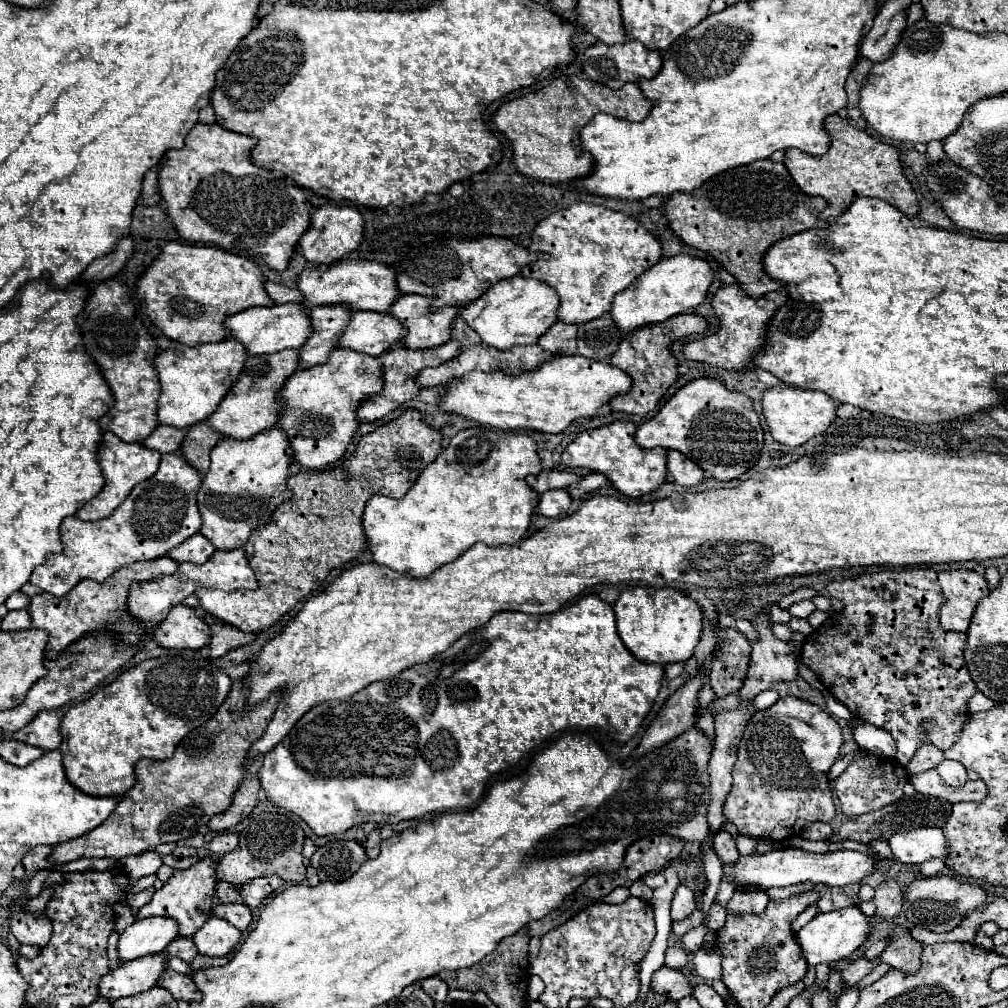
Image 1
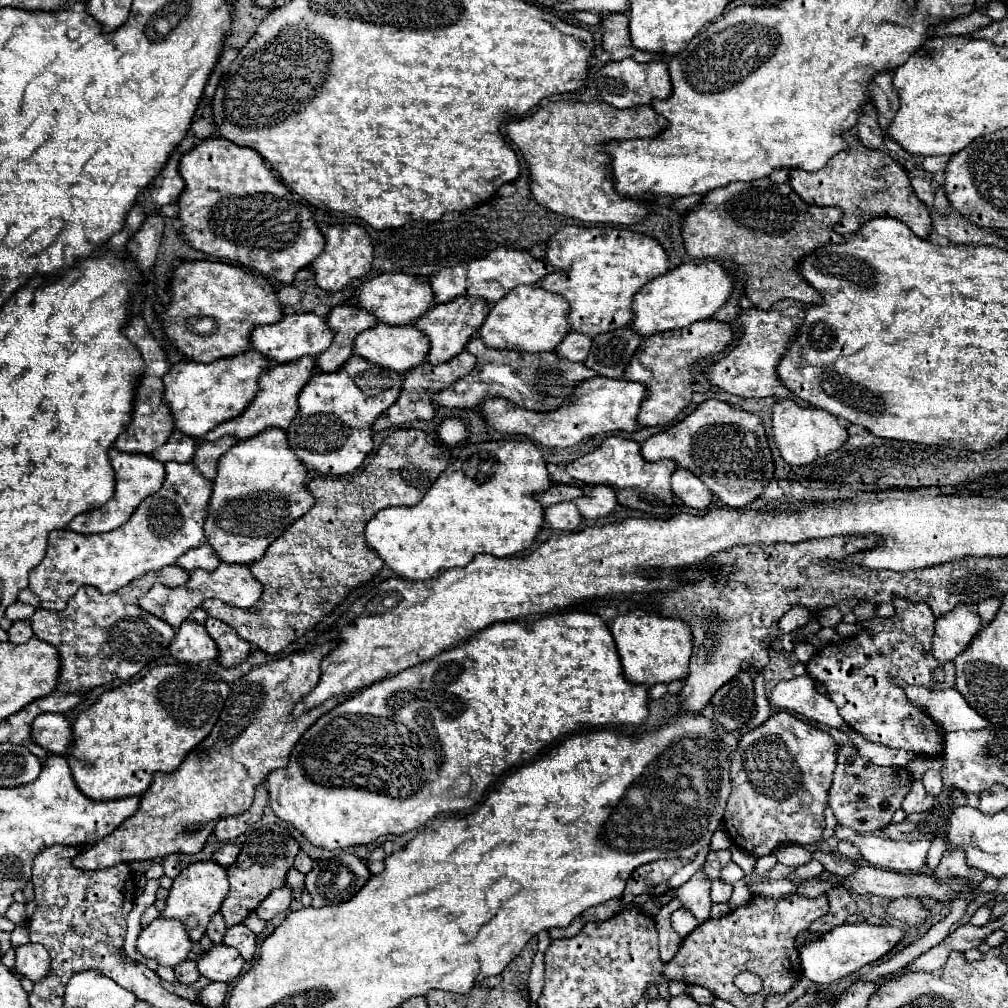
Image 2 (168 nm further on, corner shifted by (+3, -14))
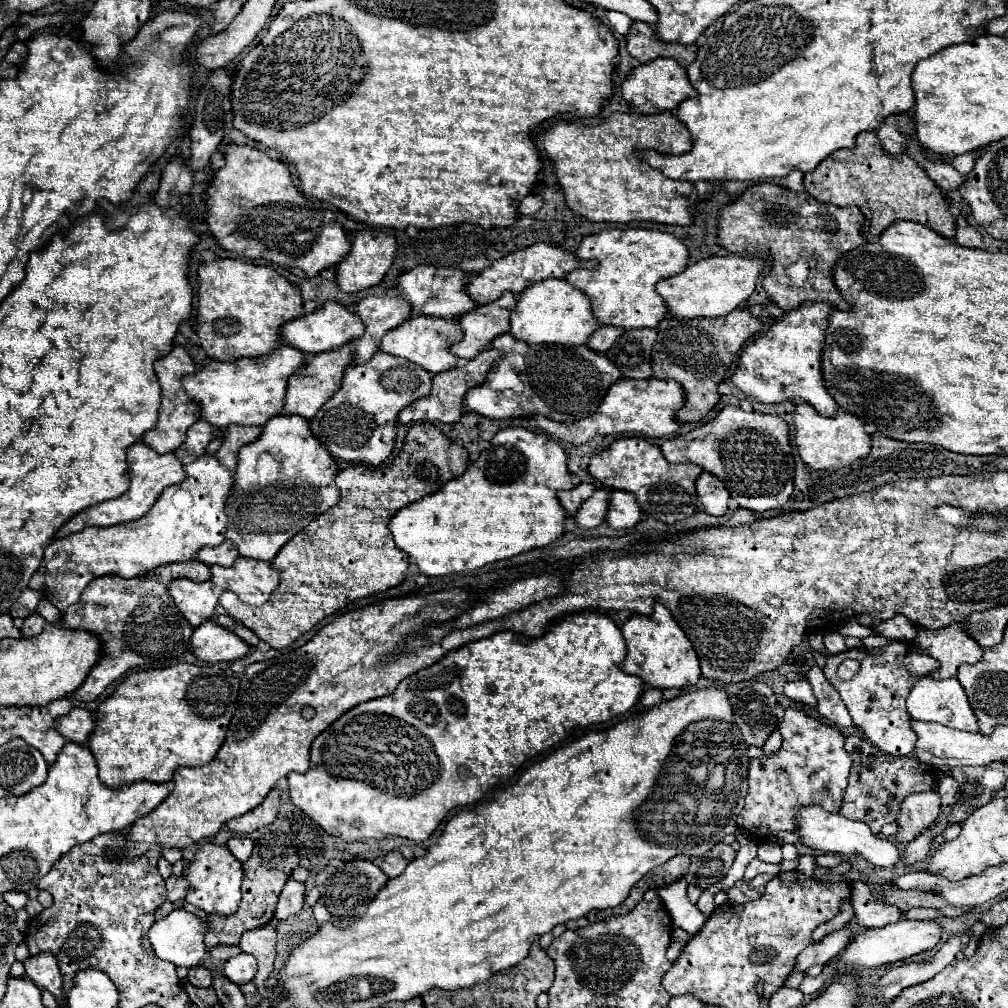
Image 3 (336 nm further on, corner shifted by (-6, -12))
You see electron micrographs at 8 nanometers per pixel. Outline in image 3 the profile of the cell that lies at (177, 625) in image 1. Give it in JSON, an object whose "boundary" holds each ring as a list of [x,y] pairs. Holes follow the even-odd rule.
{"boundary":[[[214,620],[202,622],[198,628],[194,628],[190,644],[194,656],[202,662],[232,662],[246,656],[250,650],[244,640]]]}

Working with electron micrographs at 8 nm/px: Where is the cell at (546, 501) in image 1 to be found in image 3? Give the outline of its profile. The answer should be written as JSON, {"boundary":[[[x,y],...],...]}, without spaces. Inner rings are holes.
{"boundary":[[[596,490],[592,498],[588,498],[588,502],[584,502],[584,506],[580,506],[580,510],[574,514],[576,526],[582,530],[596,528],[598,524],[604,522],[606,508],[608,508],[608,492]]]}

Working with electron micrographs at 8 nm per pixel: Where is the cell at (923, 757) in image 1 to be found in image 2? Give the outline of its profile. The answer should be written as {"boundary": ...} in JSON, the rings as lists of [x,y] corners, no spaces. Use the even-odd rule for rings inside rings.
{"boundary":[[[927,770],[923,774],[923,784],[931,796],[939,796],[943,790],[943,780],[941,780],[941,774],[937,770]]]}

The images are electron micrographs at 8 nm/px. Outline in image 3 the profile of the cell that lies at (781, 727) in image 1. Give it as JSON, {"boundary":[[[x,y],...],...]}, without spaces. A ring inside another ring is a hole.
{"boundary":[[[786,708],[784,718],[780,722],[780,732],[782,732],[782,748],[778,752],[774,752],[774,756],[760,756],[750,760],[748,764],[748,798],[744,802],[742,812],[738,814],[736,822],[738,828],[744,830],[744,834],[752,840],[752,842],[766,842],[770,836],[776,836],[778,832],[794,832],[796,830],[796,814],[798,810],[802,810],[804,806],[822,806],[828,812],[838,812],[840,804],[842,804],[842,796],[848,784],[848,774],[850,774],[850,756],[844,750],[844,736],[838,728],[834,726],[826,726],[822,722],[818,722],[816,718],[808,716],[802,710],[794,710],[794,708]]]}

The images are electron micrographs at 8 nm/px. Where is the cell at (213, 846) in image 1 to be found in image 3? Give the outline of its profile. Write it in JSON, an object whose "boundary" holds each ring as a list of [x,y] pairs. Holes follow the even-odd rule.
{"boundary":[[[232,836],[232,838],[228,840],[228,848],[230,848],[230,852],[234,854],[236,860],[246,862],[246,860],[250,858],[250,854],[252,854],[254,842],[252,842],[250,838],[246,838],[246,836]]]}

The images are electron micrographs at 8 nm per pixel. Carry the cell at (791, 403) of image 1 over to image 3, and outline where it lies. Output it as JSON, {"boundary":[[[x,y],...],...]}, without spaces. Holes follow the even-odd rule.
{"boundary":[[[802,402],[794,408],[792,420],[794,420],[794,428],[796,428],[794,442],[798,446],[800,458],[806,466],[810,466],[814,470],[840,468],[840,466],[852,464],[854,460],[858,460],[870,452],[870,434],[864,432],[862,420],[850,412],[838,410],[834,416],[822,416],[808,402]]]}

